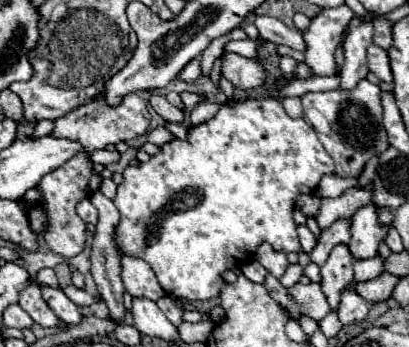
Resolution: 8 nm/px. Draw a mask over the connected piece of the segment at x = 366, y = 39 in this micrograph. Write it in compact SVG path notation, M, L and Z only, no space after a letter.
M352 19L348 25L348 37L344 41L344 65L340 69L340 87L342 91L354 89L358 81L368 75L366 49L372 43L372 25L362 19Z

